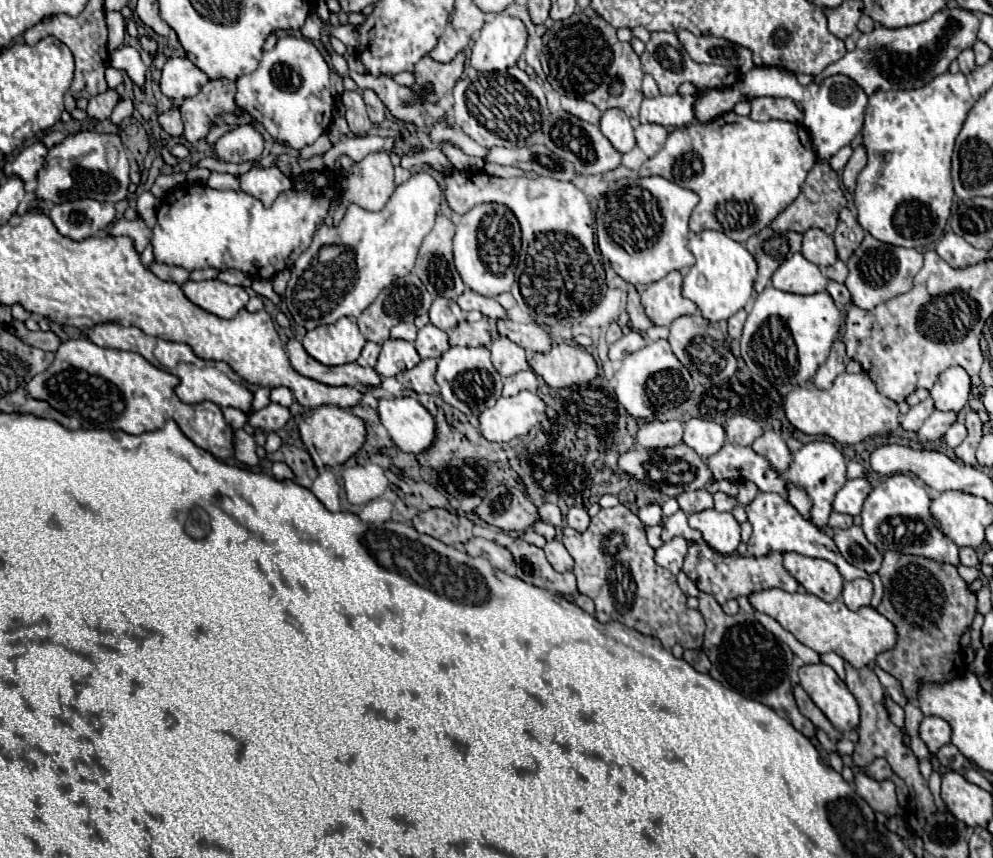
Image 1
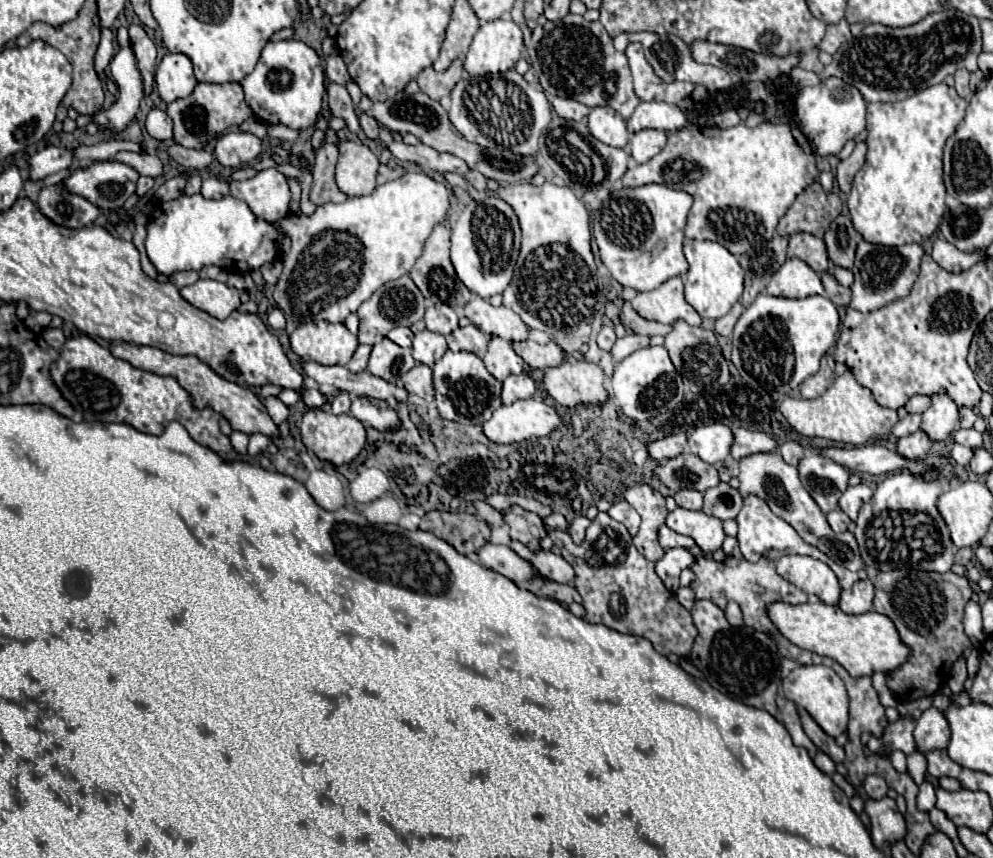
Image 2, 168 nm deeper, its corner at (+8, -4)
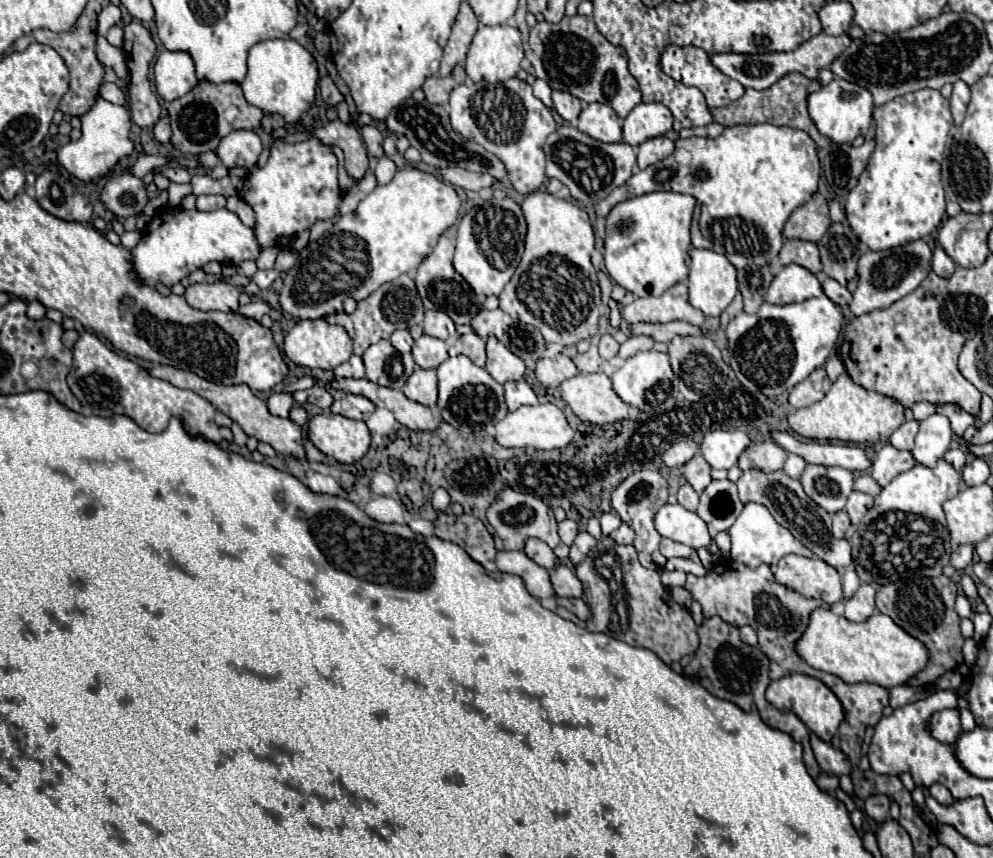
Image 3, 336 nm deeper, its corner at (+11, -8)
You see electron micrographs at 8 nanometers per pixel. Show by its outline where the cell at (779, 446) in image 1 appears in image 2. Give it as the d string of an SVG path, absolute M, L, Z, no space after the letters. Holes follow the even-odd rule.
M774 452L774 454L752 454L740 460L740 474L738 474L740 486L738 492L742 494L742 498L746 498L748 494L756 494L760 498L766 500L766 504L770 506L770 510L780 516L782 520L786 520L800 536L804 542L816 546L818 550L822 550L830 560L834 560L836 564L858 572L864 568L856 538L852 532L844 532L844 534L836 534L832 532L830 524L826 522L826 516L818 510L816 502L812 500L812 496L804 490L804 486L800 484L798 478L798 470L796 466L790 466L784 462L784 458Z

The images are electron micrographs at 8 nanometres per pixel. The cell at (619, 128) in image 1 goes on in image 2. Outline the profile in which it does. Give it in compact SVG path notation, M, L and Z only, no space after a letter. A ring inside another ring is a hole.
M610 106L592 108L592 112L588 116L588 128L594 138L598 138L600 142L604 142L608 146L626 148L626 144L628 144L626 122Z

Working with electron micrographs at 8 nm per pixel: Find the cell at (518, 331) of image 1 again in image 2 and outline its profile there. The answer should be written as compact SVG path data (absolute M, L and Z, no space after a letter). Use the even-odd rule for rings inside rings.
M526 340L526 342L512 342L512 346L514 350L518 350L518 356L522 356L524 362L528 362L530 368L546 370L550 366L562 364L564 360L562 348L558 348L554 342L538 344L534 340Z

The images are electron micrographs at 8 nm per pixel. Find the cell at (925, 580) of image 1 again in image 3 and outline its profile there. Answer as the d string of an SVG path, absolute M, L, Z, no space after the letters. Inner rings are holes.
M947 576L895 582L895 584L881 586L881 590L877 592L877 610L887 614L905 632L909 632L911 636L921 640L929 650L927 668L921 674L917 674L909 682L909 686L933 688L929 684L935 684L941 674L957 668L963 662L963 652L961 652L963 636L959 632L961 618L955 612L955 596L957 596L957 586Z

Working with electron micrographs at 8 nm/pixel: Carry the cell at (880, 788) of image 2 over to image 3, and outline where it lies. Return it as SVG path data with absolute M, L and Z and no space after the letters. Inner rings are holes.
M869 796L865 800L865 812L869 818L873 818L877 824L883 824L889 814L889 798L887 796Z

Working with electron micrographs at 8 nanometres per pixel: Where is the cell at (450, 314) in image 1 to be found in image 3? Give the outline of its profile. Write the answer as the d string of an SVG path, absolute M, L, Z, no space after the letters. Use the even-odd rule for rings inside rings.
M427 310L425 312L425 320L423 320L423 330L429 336L447 340L455 332L455 324L445 312L441 312L441 310Z

